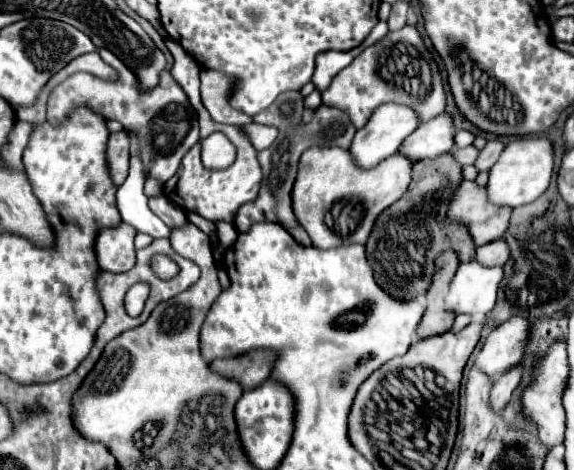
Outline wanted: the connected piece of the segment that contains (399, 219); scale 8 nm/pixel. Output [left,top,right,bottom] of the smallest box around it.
[366,154,476,300]

